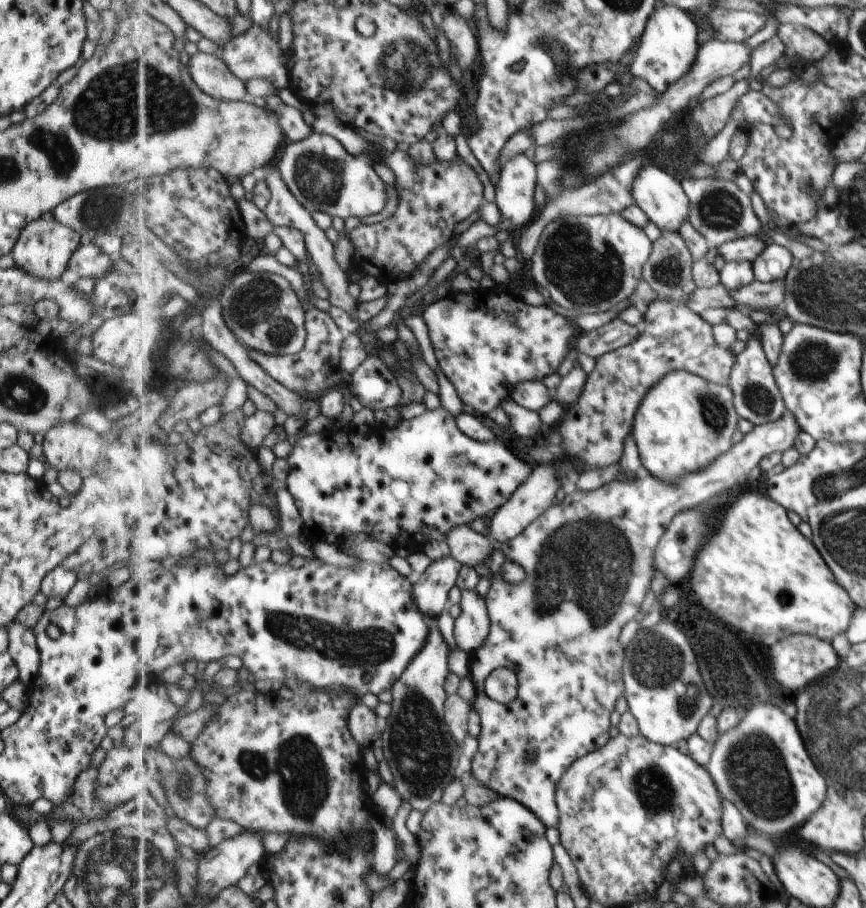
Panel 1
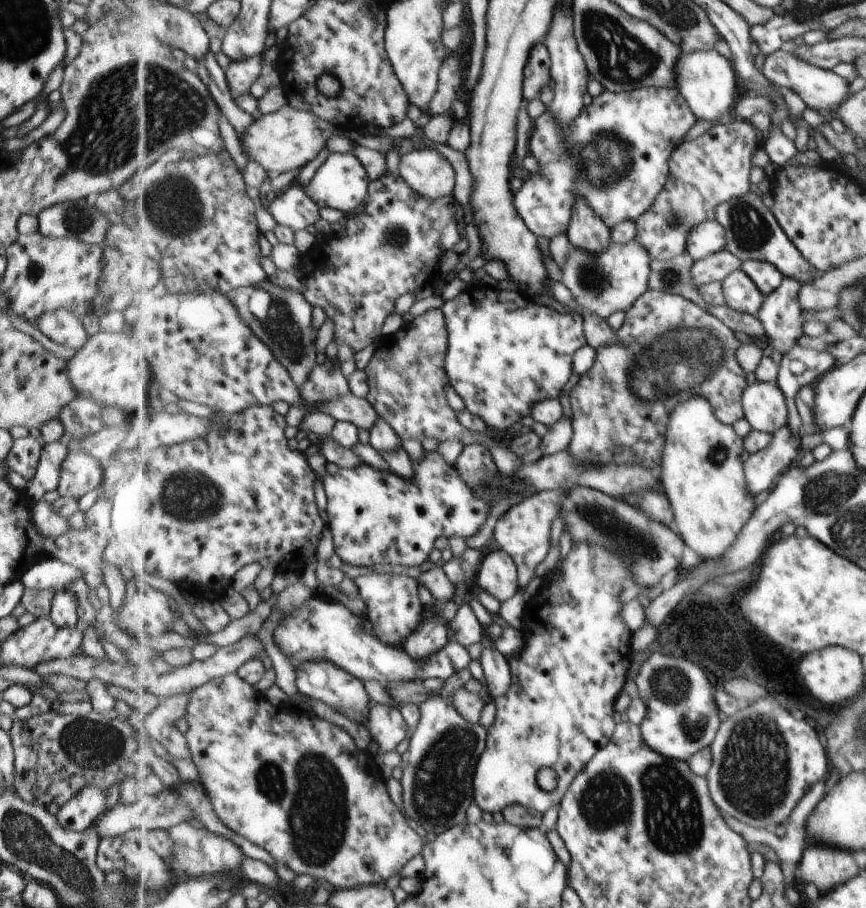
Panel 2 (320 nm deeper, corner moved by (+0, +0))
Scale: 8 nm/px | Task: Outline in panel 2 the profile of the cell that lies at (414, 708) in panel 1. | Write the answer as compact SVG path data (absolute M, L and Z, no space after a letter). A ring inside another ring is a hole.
M467 668L445 680L439 690L432 691L432 696L419 706L419 724L401 756L400 765L404 770L400 780L402 808L426 832L435 835L467 823L467 810L476 802L474 776L478 762L487 750L488 728L470 723L452 703L456 690L465 687L473 678L474 674Z

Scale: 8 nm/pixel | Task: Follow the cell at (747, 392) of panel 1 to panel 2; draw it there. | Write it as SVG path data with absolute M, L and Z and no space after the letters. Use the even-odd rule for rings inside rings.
M755 382L745 389L742 402L745 419L751 423L753 430L773 434L787 426L789 405L777 383Z

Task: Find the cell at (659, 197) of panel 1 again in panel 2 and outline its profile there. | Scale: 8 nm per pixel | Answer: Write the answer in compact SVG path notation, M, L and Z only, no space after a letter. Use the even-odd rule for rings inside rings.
M717 220L702 222L689 235L687 252L695 261L707 258L724 249L728 250L726 230Z

